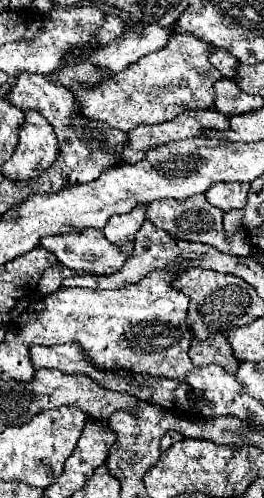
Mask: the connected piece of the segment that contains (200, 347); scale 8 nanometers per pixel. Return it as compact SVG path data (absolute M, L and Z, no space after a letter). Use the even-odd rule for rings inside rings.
M213 333L213 337L205 339L205 341L191 341L189 347L189 359L193 361L195 367L203 367L203 365L221 365L225 367L229 373L235 373L237 369L237 359L231 353L231 345L225 337L225 333Z

